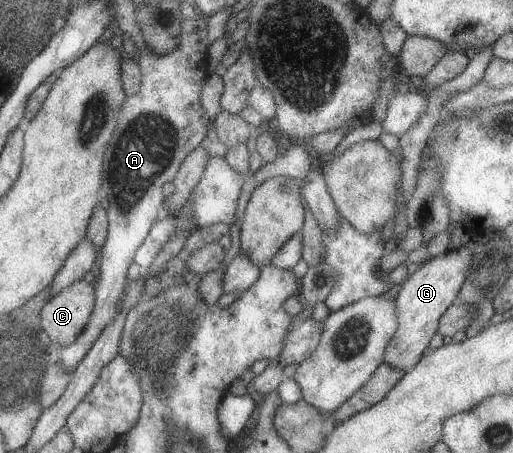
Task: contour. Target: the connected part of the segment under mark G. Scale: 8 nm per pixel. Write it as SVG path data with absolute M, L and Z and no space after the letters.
M466 247L449 249L443 254L429 258L406 277L394 298L398 325L395 334L386 346L383 363L405 372L411 370L419 362L423 354L428 351L431 337L438 329L439 317L449 308L449 305L455 302L458 290L466 279L471 259L472 253Z

